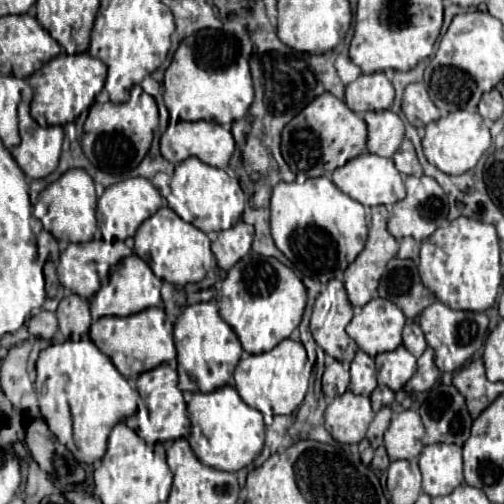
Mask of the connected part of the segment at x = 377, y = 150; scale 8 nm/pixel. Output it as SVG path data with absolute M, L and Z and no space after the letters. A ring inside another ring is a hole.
M392 110L366 112L368 124L368 152L378 156L392 156L404 140L404 122Z

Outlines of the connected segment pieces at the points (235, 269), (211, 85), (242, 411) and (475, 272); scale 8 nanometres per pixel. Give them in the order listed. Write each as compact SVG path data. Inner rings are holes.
M246 254L228 270L218 306L220 316L236 330L244 350L250 354L262 354L286 340L300 324L306 306L306 286L280 260Z
M200 30L184 38L174 54L164 76L164 104L169 112L169 124L180 121L208 120L232 124L246 116L254 100L249 61L242 58L240 40L222 30Z
M222 386L210 394L196 392L188 404L188 416L192 430L188 442L198 456L210 468L236 472L248 466L264 448L264 420L256 408L250 408L232 386Z
M460 216L446 228L438 228L420 246L420 278L432 294L452 310L484 312L488 310L502 282L500 240L494 224Z

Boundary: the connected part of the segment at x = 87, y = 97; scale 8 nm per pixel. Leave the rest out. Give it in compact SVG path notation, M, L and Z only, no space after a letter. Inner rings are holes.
M88 50L76 56L60 54L54 60L50 60L44 68L40 68L36 74L28 78L32 90L34 90L34 100L32 100L32 118L40 126L56 126L56 124L66 124L72 122L74 118L80 116L82 110L86 110L96 94L104 88L106 82L106 66L102 60L92 58ZM68 104L68 112L66 112Z

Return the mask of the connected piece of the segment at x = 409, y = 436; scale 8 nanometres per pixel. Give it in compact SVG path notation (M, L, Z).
M416 410L396 414L384 434L384 446L390 460L414 460L422 452L424 426Z

